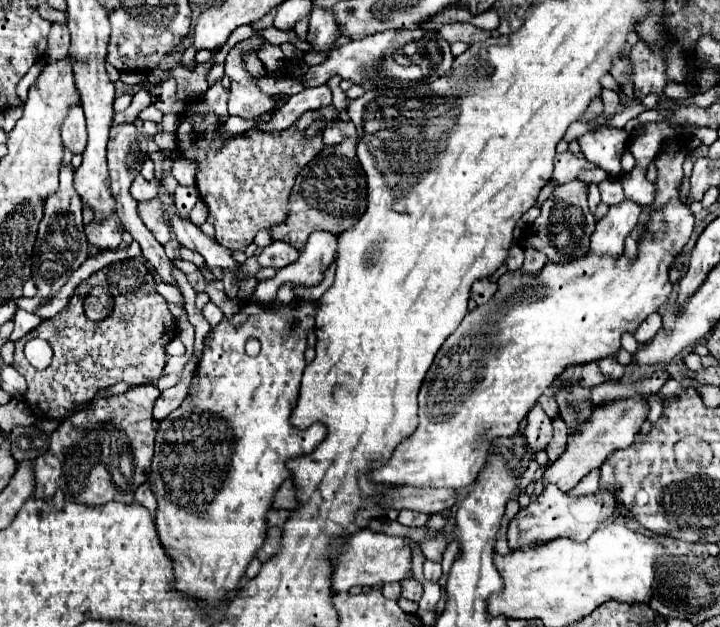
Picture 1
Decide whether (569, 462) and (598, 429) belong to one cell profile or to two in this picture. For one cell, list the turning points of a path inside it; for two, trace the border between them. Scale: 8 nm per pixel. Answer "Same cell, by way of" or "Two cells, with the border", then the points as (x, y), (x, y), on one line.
Same cell, by way of (582, 446)

